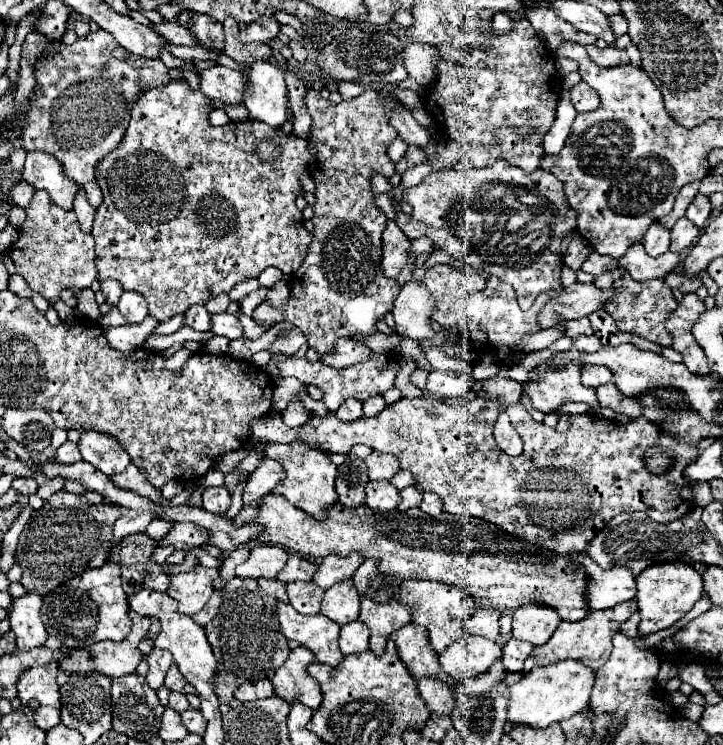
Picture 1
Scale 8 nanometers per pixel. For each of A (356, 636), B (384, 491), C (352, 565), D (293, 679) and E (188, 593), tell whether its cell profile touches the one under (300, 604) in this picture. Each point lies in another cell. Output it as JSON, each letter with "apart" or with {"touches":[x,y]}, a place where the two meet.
{"A":"apart","B":"apart","C":{"touches":[318,584]},"D":"apart","E":"apart"}

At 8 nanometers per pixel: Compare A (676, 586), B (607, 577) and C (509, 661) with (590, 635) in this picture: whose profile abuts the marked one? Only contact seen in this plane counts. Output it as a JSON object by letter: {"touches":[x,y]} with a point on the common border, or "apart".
{"A":{"touches":[637,603]},"B":{"touches":[612,606]},"C":{"touches":[526,658]}}

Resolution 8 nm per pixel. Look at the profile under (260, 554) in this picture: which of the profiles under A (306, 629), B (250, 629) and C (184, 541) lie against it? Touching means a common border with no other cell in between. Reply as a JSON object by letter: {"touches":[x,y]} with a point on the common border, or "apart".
{"A":"apart","B":{"touches":[247,577]},"C":"apart"}

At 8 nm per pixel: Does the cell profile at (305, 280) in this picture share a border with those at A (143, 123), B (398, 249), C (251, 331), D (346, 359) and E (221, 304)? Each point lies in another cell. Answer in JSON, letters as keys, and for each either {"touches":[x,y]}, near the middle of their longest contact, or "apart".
{"A":{"touches":[304,257]},"B":{"touches":[381,260]},"C":{"touches":[260,322]},"D":{"touches":[334,343]},"E":"apart"}

